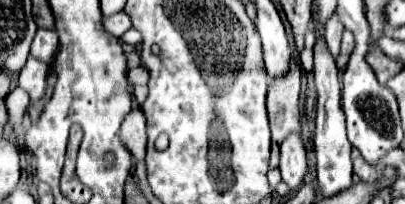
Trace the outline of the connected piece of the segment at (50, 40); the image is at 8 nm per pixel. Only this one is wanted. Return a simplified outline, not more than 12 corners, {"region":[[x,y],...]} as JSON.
{"region":[[37,30],[31,56],[51,64],[59,48],[55,30]]}

